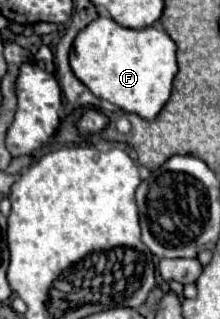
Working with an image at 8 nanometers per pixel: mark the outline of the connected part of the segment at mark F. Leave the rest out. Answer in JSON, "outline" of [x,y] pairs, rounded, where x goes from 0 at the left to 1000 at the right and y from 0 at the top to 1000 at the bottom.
{"outline":[[[450,53],[341,116],[314,197],[350,248],[450,310],[659,373],[705,373],[777,304],[805,235],[795,160],[805,141],[732,85],[695,78],[623,97],[550,85],[505,53]]]}

